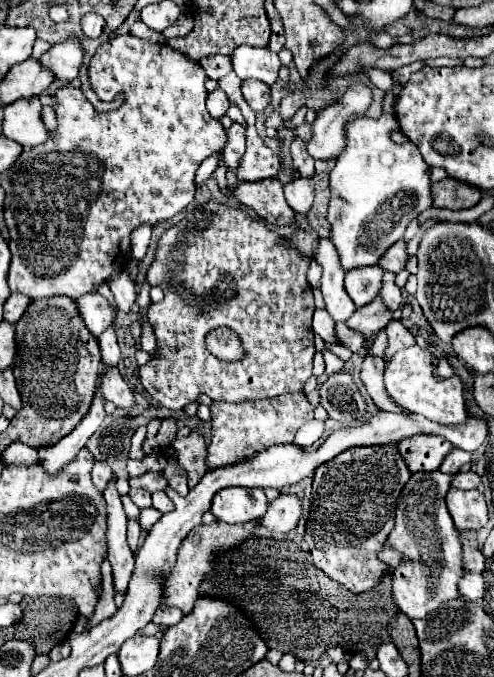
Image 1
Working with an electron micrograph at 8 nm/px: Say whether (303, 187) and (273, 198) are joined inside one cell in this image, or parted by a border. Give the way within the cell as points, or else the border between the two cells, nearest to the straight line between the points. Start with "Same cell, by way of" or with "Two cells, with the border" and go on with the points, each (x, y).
Two cells, with the border (284, 185), (283, 192), (285, 200), (287, 201), (287, 204), (296, 212), (296, 214)

